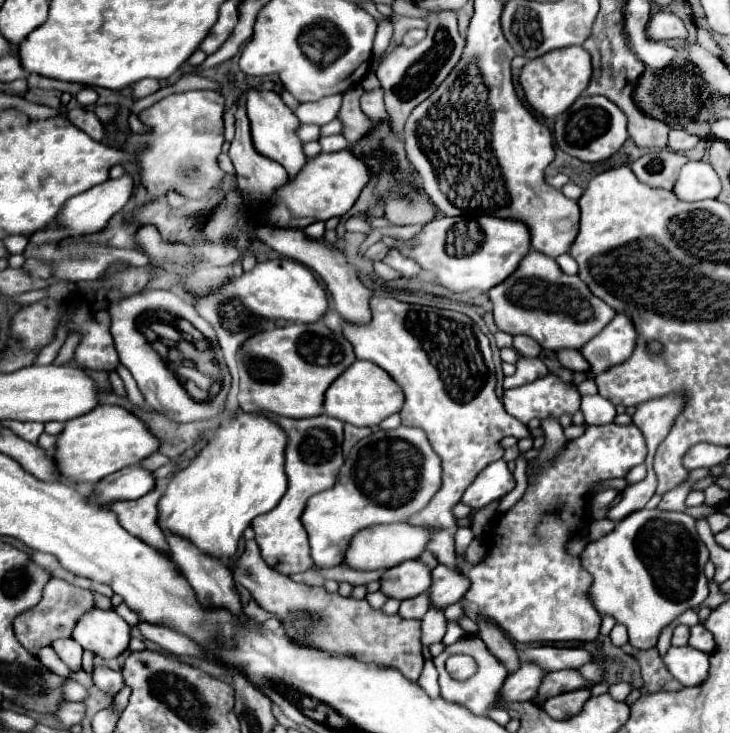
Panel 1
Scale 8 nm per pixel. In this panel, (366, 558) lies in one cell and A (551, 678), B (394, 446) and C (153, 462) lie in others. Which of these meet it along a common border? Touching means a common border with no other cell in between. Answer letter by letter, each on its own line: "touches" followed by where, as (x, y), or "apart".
A: apart
B: touches (368, 527)
C: apart

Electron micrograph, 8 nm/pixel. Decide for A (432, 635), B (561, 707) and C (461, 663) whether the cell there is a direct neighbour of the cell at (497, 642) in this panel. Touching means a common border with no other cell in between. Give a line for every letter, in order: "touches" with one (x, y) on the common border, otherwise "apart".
A: apart
B: apart
C: apart

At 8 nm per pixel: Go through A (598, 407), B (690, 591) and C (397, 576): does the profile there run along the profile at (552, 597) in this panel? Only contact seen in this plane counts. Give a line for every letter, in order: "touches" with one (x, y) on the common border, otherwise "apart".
A: touches (599, 424)
B: touches (588, 586)
C: apart

